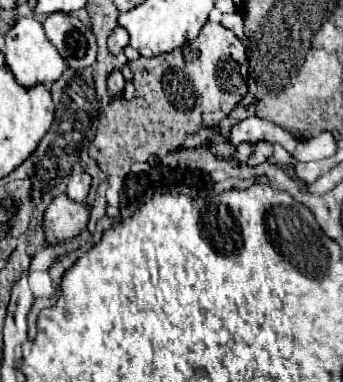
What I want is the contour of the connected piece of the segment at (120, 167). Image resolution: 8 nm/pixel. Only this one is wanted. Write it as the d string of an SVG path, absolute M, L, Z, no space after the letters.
M208 21L200 35L180 49L158 57L140 57L128 65L134 73L134 99L126 101L118 93L108 103L88 149L106 175L128 175L134 163L176 151L184 135L200 127L216 127L248 91L246 47L230 29L216 21Z

